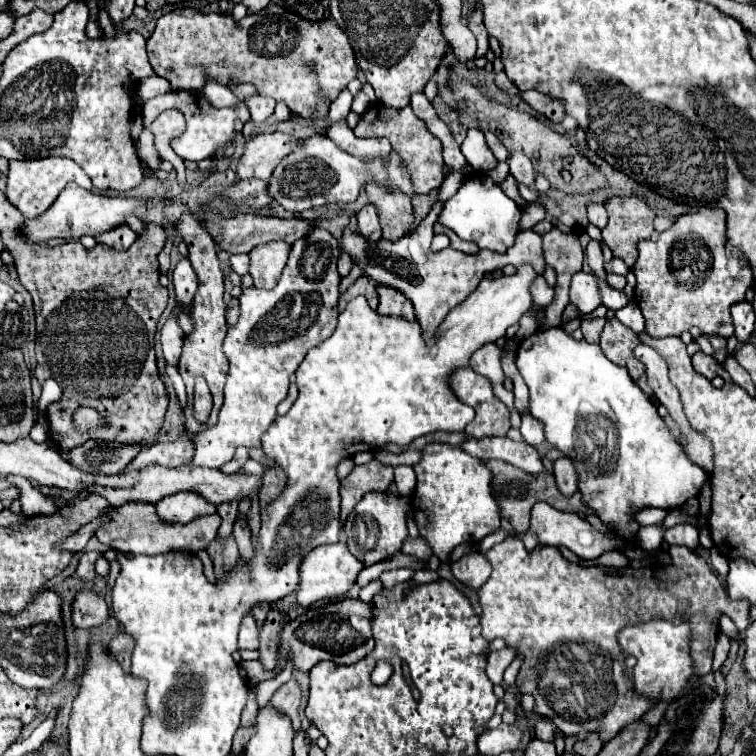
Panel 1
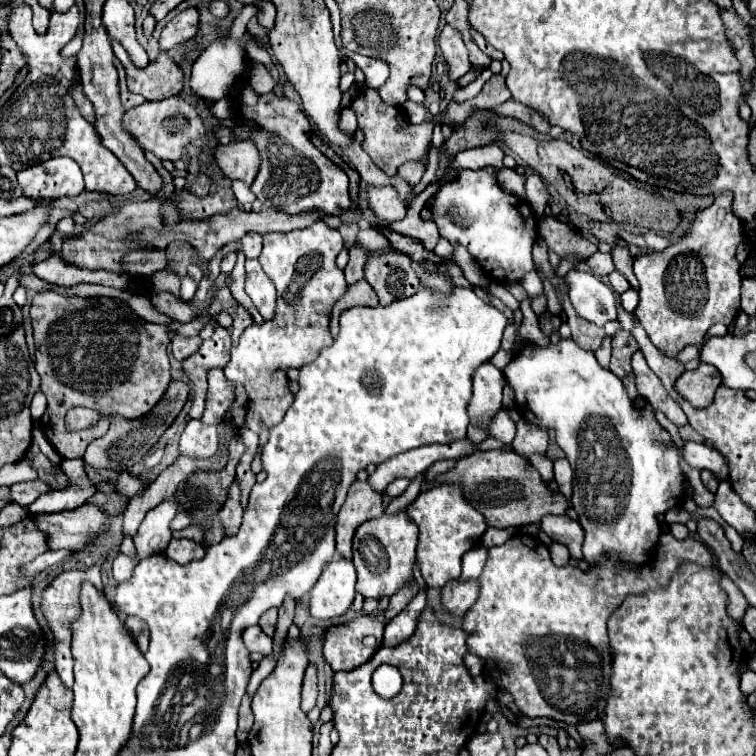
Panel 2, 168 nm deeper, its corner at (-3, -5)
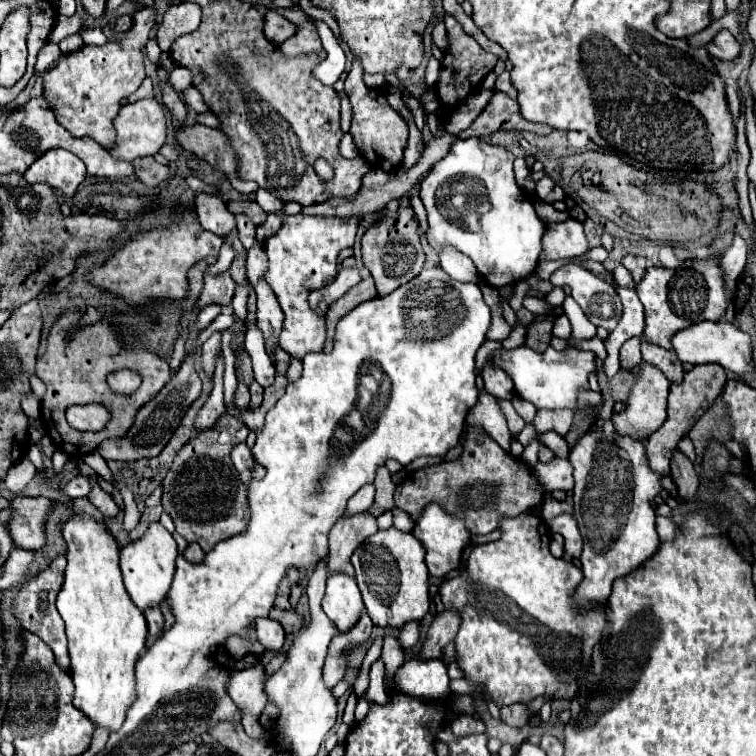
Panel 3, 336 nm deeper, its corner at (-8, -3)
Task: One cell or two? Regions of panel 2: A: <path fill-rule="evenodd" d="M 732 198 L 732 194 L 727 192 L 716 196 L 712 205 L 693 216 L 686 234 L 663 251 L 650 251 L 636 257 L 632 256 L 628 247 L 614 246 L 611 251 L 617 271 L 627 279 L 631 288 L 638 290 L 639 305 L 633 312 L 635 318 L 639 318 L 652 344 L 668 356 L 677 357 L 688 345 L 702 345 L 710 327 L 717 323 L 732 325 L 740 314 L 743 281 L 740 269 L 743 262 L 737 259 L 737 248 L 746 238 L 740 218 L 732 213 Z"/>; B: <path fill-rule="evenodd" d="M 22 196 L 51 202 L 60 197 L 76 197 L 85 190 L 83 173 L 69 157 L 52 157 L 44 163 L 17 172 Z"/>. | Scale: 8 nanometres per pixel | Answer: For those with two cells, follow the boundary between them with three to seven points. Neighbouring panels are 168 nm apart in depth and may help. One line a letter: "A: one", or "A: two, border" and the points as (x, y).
A: two, border (635, 257), (632, 261), (632, 269), (638, 281), (638, 289)
B: one

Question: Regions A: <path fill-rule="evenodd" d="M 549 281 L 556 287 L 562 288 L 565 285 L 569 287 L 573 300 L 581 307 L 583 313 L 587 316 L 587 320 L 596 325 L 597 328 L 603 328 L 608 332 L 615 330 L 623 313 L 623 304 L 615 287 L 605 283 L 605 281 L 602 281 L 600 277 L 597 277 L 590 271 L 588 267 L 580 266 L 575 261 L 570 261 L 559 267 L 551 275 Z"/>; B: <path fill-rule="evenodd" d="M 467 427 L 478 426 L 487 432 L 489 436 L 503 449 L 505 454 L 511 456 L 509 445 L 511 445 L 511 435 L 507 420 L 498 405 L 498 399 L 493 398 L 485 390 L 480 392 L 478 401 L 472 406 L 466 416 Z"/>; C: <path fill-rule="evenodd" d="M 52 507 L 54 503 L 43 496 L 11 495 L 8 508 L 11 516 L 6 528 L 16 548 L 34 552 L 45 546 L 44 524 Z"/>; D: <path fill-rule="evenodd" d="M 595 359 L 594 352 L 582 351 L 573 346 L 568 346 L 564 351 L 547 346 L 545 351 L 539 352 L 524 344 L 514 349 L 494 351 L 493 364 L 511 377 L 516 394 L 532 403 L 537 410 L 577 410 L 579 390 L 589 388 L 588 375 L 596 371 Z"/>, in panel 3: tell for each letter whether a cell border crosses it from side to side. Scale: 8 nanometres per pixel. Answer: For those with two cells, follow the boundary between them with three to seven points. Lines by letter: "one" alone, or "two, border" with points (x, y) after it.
A: one
B: one
C: one
D: one

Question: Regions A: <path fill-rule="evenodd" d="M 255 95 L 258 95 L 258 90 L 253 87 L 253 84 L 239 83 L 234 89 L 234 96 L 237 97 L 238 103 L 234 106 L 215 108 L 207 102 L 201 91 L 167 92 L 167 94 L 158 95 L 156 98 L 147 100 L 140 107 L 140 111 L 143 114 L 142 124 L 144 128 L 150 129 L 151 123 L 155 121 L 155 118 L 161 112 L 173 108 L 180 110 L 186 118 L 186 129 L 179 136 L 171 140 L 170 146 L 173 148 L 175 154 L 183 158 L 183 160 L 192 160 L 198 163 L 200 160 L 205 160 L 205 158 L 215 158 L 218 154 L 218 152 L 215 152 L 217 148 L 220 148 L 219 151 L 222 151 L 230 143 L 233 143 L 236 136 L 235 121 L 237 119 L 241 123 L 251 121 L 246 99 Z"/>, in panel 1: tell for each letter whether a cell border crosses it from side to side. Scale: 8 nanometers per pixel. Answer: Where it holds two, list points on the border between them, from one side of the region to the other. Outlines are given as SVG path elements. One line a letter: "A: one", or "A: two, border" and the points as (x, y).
A: one

